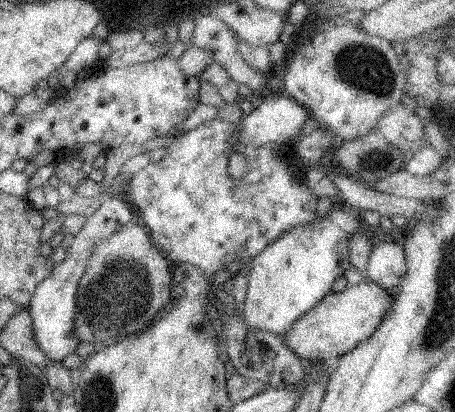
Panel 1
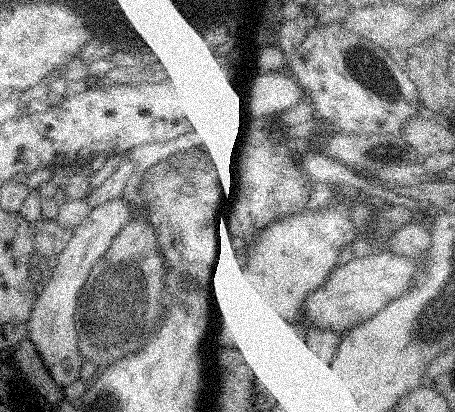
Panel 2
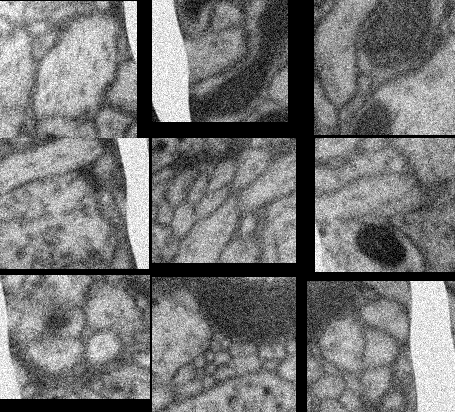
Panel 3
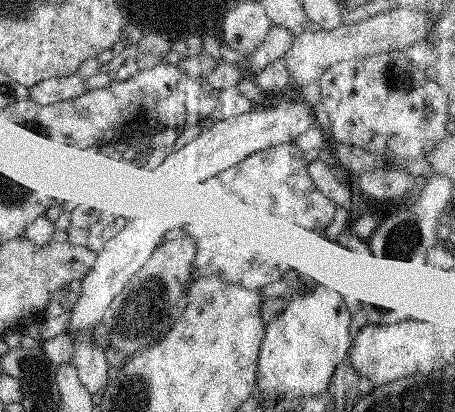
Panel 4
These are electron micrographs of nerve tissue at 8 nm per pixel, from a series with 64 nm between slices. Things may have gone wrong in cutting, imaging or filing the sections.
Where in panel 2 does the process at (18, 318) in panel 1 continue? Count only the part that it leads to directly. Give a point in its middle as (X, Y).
(26, 355)

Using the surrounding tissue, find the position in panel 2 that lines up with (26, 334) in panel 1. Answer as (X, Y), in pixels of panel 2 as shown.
(26, 360)

